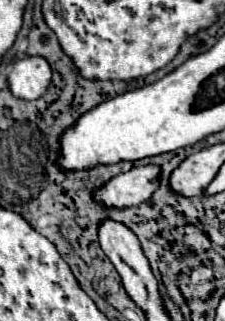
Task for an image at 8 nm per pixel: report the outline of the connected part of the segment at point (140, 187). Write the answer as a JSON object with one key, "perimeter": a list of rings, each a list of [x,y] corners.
{"perimeter":[[[157,164],[131,168],[129,172],[111,178],[103,188],[99,188],[95,192],[95,200],[117,208],[127,208],[147,202],[151,194],[159,188],[159,174],[161,168]]]}

